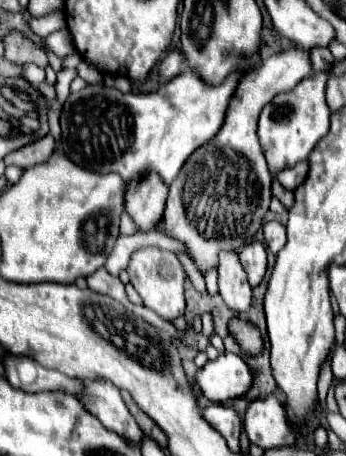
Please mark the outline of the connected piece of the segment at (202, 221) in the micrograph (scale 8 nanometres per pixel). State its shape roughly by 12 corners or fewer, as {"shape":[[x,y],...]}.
{"shape":[[304,48],[248,70],[222,130],[170,184],[166,234],[200,272],[262,226],[272,176],[256,136]]}

